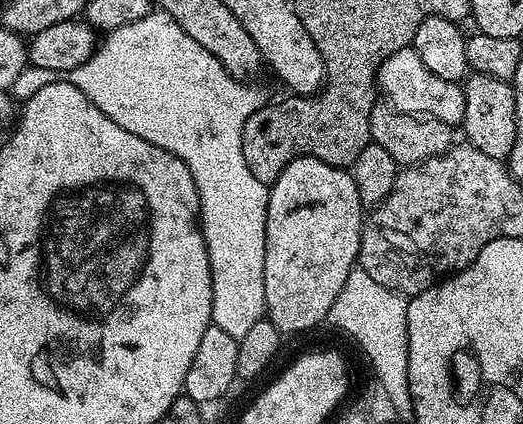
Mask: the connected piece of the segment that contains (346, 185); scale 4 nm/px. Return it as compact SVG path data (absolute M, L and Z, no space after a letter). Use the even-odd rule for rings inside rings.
M296 155L270 186L263 258L264 314L282 335L307 331L330 316L333 301L358 262L364 218L365 209L350 170L327 165L315 157Z

